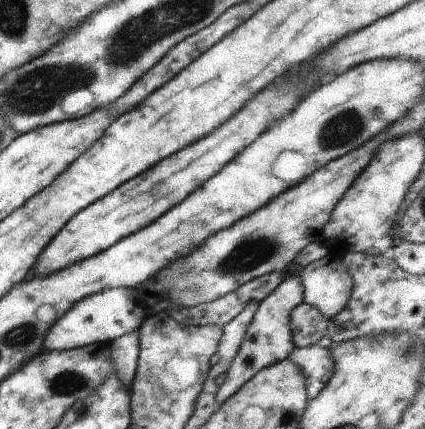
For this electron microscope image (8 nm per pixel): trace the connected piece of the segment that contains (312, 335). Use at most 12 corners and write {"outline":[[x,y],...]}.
{"outline":[[303,301],[290,316],[297,348],[317,345],[328,320]]}

